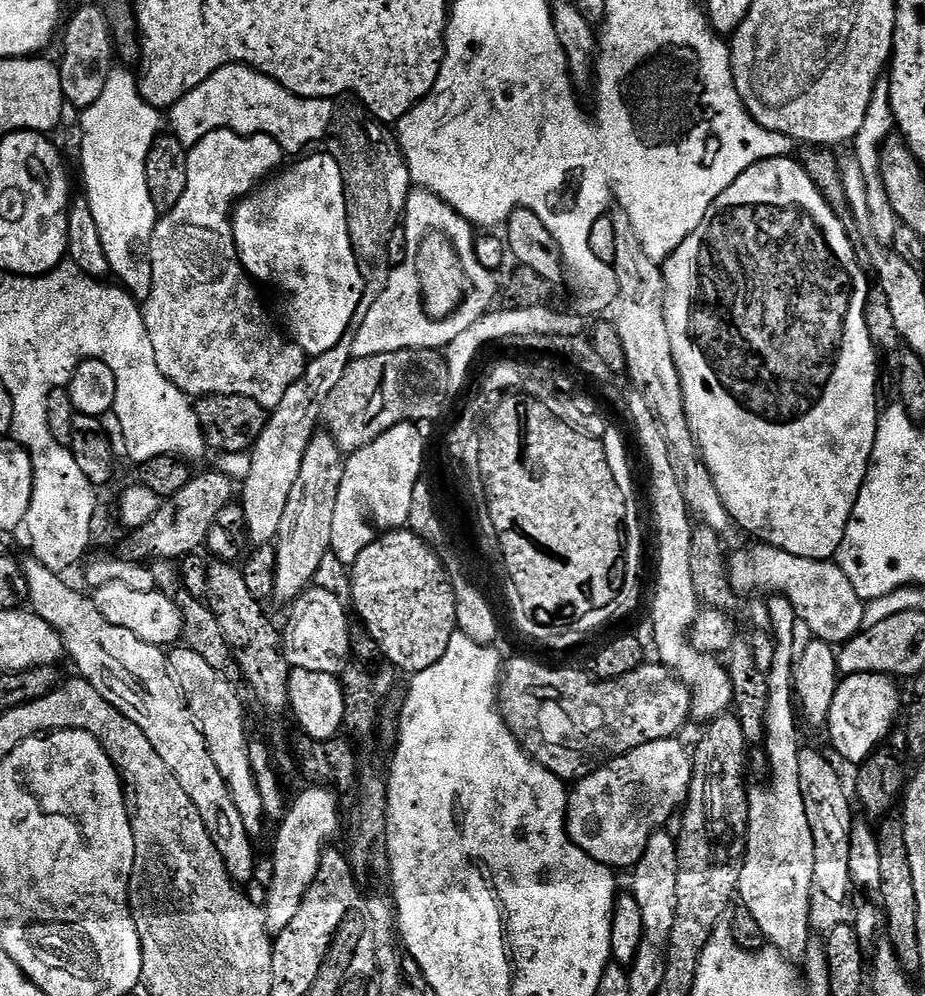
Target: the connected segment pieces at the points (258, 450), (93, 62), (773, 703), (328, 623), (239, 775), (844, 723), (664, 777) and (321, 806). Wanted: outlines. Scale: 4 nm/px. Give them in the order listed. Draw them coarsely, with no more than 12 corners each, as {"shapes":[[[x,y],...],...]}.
{"shapes":[[[333,115],[364,283],[342,342],[311,357],[253,444],[240,505],[273,543],[326,399],[386,290],[390,236],[414,188],[393,129]],[[99,5],[65,25],[59,63],[65,101],[89,108],[114,68]],[[766,600],[762,751],[747,789],[739,903],[789,961],[809,951],[814,836],[802,802],[790,654],[796,611]],[[310,586],[282,628],[289,669],[339,677],[352,636],[344,604]],[[187,646],[172,677],[253,838],[264,832],[237,685]],[[843,677],[826,729],[858,766],[900,710],[891,677]],[[646,742],[575,781],[568,836],[635,869],[681,811],[692,755]],[[328,786],[287,805],[262,900],[268,934],[290,926],[340,828]]]}

